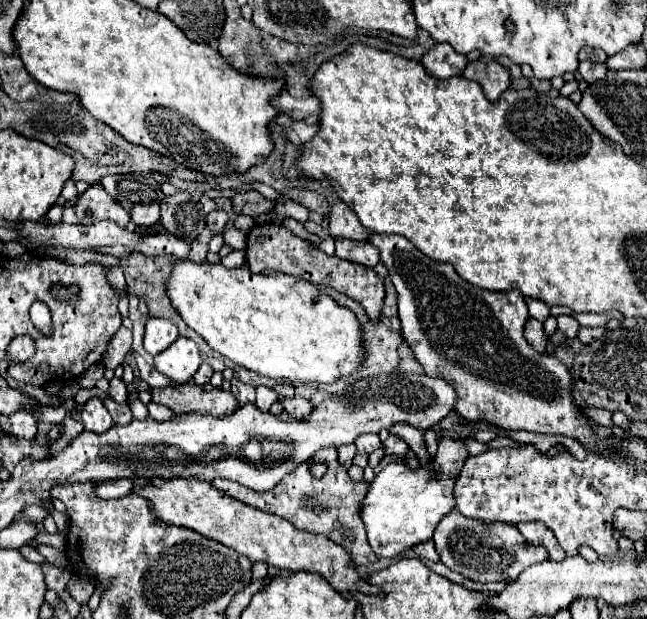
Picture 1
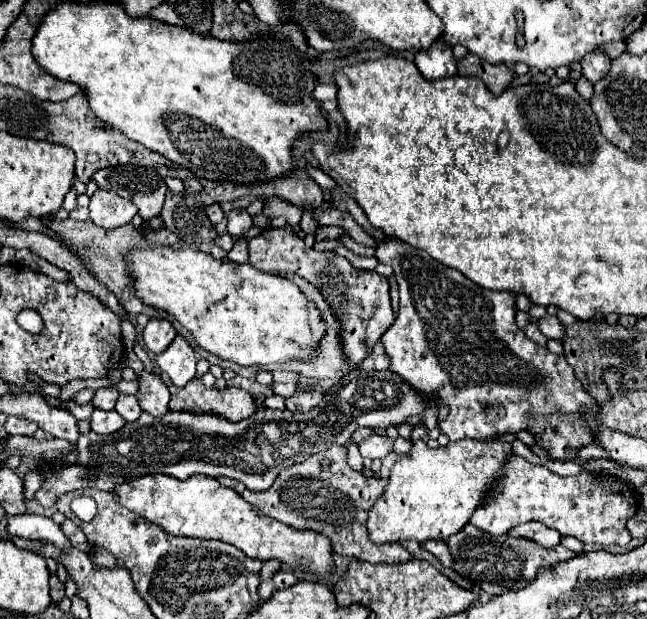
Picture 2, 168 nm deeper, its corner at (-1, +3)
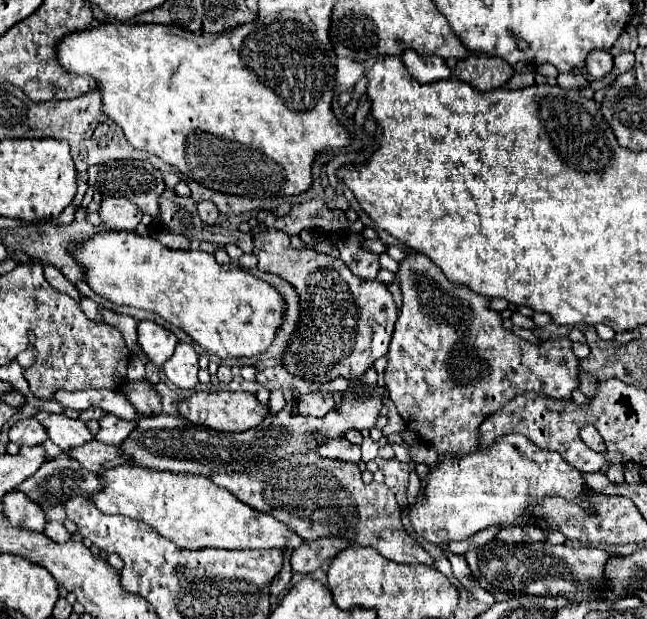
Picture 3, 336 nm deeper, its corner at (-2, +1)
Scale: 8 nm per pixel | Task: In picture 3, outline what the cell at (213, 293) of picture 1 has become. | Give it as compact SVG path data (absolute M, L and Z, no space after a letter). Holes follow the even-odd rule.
M109 232L77 246L73 258L87 270L87 284L107 300L157 312L185 330L201 348L219 358L253 358L275 340L287 312L281 292L233 264L217 264L213 254L169 250L151 236Z

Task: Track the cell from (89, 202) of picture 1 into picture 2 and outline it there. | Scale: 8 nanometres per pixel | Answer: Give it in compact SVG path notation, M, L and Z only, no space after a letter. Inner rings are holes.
M98 190L90 198L88 210L90 210L92 222L102 228L124 226L138 214L138 208L130 200L124 200L108 190Z

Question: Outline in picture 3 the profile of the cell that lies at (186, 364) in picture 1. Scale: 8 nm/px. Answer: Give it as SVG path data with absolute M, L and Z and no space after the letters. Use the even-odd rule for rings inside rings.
M179 342L173 356L163 364L163 372L177 388L193 390L199 384L197 380L199 364L195 348L187 342Z

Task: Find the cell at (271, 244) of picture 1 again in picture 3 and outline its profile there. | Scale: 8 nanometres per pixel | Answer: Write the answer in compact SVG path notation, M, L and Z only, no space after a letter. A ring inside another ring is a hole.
M265 230L253 236L255 250L253 254L259 258L259 270L277 274L291 282L303 302L303 324L297 330L297 336L291 340L283 364L295 376L301 376L311 382L329 382L335 378L361 378L365 370L381 356L387 354L389 342L393 336L393 328L397 322L397 306L389 288L379 280L363 280L351 274L351 270L339 258L331 258L327 254L317 254L315 250L295 250L289 242L291 238L281 230Z

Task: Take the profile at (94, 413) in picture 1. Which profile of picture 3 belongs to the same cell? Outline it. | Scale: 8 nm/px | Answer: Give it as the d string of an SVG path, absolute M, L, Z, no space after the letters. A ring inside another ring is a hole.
M107 414L105 418L99 420L99 426L101 428L95 434L95 440L101 442L101 444L117 446L117 444L121 444L129 436L129 432L133 430L135 422L127 422L127 420L121 420L121 418L113 416L113 414Z

